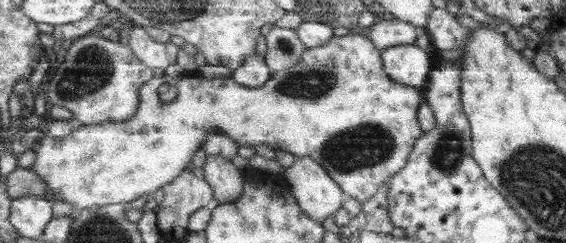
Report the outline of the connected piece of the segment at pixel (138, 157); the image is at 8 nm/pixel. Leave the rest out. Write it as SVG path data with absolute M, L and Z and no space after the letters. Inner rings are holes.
M366 33L359 35L346 35L343 37L333 37L328 44L307 48L302 55L302 60L295 67L283 71L272 72L267 83L261 87L247 87L237 83L231 78L213 78L202 79L197 75L179 76L169 79L164 75L161 77L153 77L145 86L142 87L142 103L139 106L138 113L135 117L128 119L125 122L107 122L95 124L94 126L81 125L76 131L73 130L70 136L59 138L53 137L48 133L41 141L40 146L36 149L36 160L32 170L41 177L48 187L48 200L63 200L64 202L74 205L74 209L82 210L89 209L93 206L106 206L118 203L130 204L136 199L142 198L144 195L153 194L159 187L163 188L168 183L173 183L175 179L187 170L187 165L193 163L193 155L195 151L199 151L199 147L204 147L206 137L210 131L222 131L225 135L230 135L239 146L249 146L254 149L258 145L270 145L275 151L288 151L297 158L311 156L318 160L331 173L331 178L335 180L346 193L347 197L353 197L361 203L369 201L379 191L379 188L386 183L387 180L393 179L399 171L403 171L407 167L411 152L414 150L415 144L421 137L423 128L418 120L418 111L420 103L425 100L424 88L411 87L397 83L390 78L386 72L382 61L382 50L379 49ZM163 83L174 85L177 89L177 95L172 102L166 103L159 97L159 87Z

